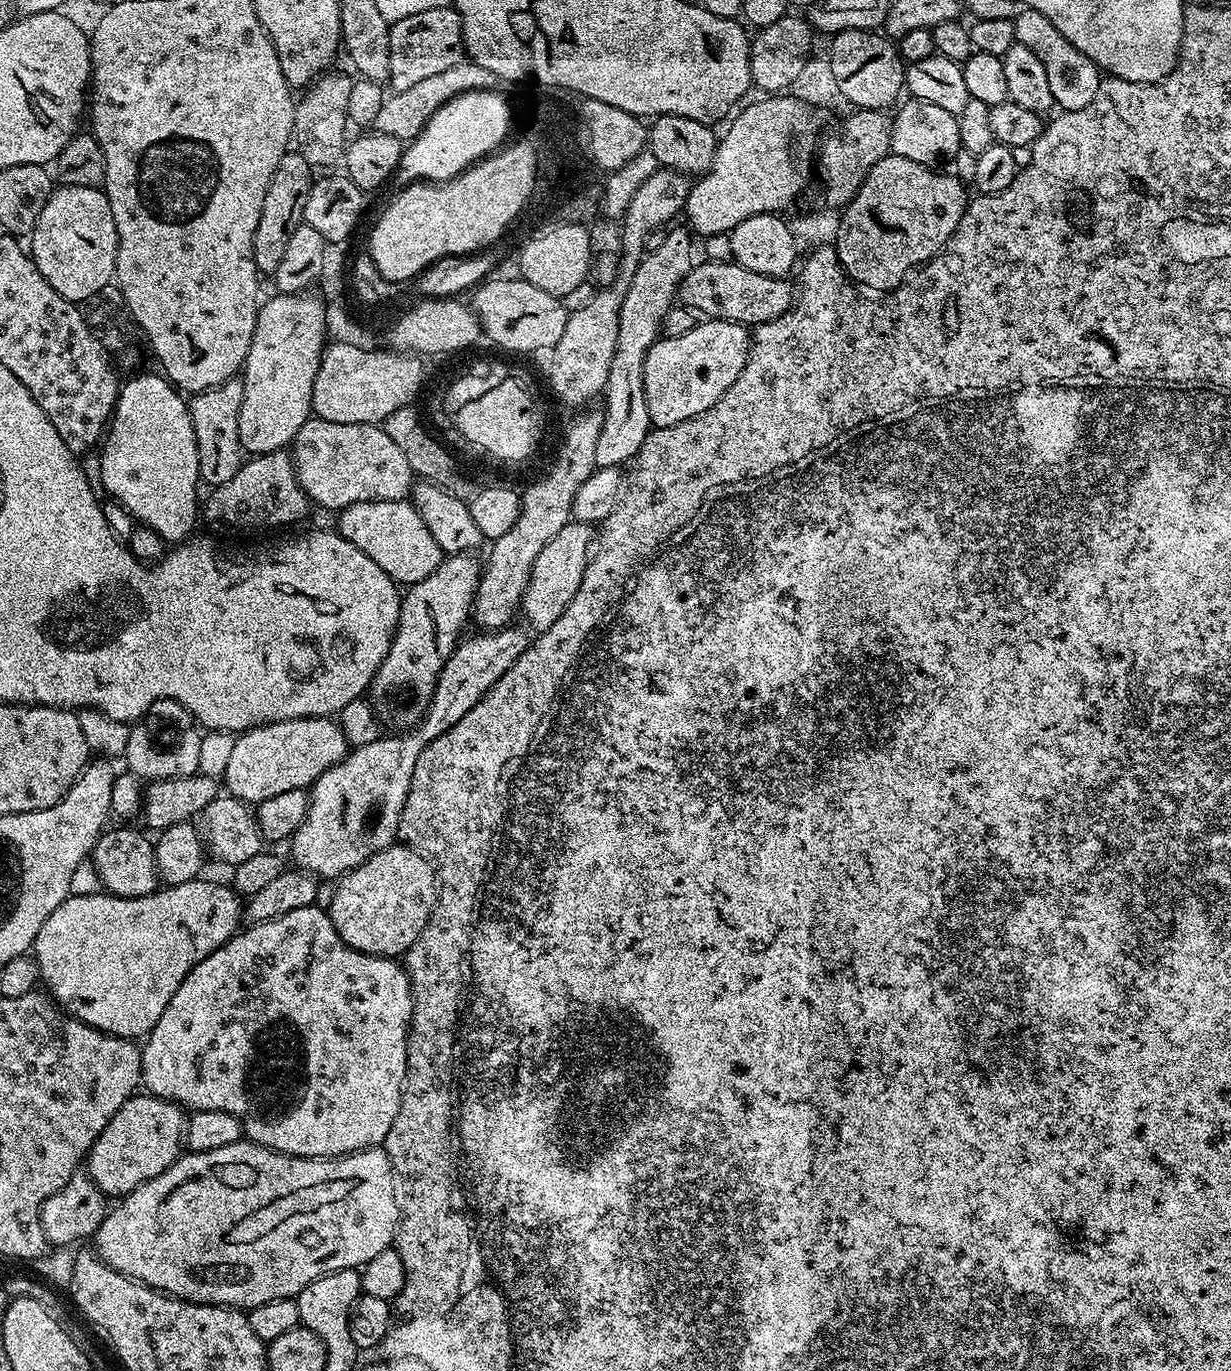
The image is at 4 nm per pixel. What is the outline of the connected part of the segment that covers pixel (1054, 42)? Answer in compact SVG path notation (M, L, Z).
M1024 8L1012 21L1016 42L1022 46L1027 46L1042 62L1042 67L1046 70L1046 79L1050 85L1053 105L1057 109L1073 112L1082 110L1082 106L1090 106L1098 94L1098 86L1102 79L1102 73L1078 46L1074 46L1067 38L1062 38L1062 33L1054 27L1054 22L1046 18L1046 14L1038 14L1038 10Z

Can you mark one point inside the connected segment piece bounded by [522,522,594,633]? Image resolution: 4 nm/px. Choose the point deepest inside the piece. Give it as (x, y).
(557, 572)

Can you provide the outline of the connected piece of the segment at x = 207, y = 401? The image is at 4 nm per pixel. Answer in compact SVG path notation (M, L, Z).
M233 378L205 392L197 392L188 400L188 413L198 446L200 479L205 485L208 483L208 486L219 486L230 482L230 478L238 474L242 463L238 418L242 410L243 397L243 379Z

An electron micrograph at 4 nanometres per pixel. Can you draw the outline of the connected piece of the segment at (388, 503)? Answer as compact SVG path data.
M407 499L354 502L339 509L338 516L340 536L346 538L346 542L354 542L362 554L378 562L378 566L382 566L382 570L386 570L388 577L396 581L397 585L417 584L438 570L442 559L438 542L434 542L426 522L422 522L418 510Z

